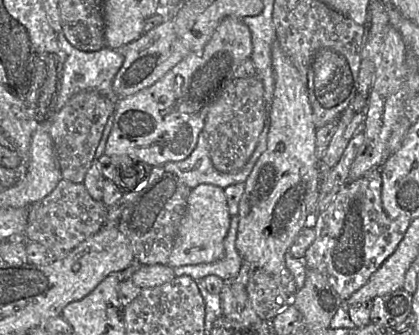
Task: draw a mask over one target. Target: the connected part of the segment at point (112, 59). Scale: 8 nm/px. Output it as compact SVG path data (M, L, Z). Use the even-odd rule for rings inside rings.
M58 33L57 38L60 48L66 55L62 82L59 83L58 93L56 92L56 94L53 95L55 105L59 107L59 111L73 95L85 89L93 89L110 99L118 100L118 97L113 91L112 82L123 64L123 55L108 47L93 52L81 51L72 46L62 33Z

